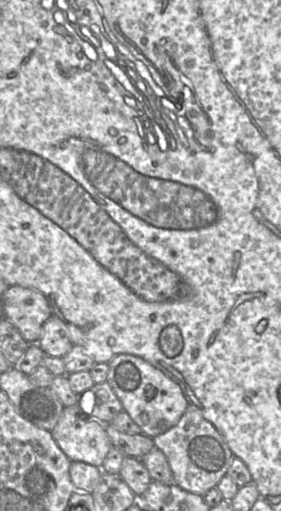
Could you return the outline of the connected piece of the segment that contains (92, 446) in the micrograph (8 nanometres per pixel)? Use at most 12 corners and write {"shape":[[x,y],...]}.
{"shape":[[76,404],[51,434],[71,462],[98,468],[113,447]]}

